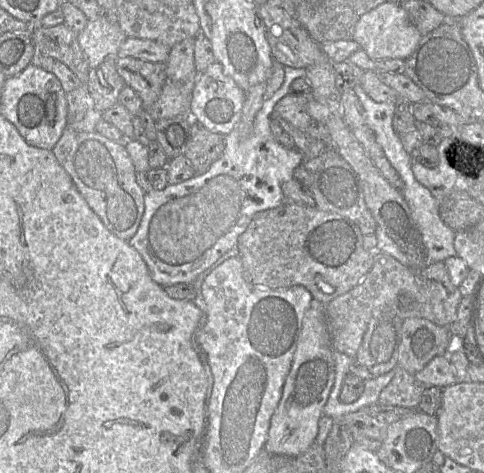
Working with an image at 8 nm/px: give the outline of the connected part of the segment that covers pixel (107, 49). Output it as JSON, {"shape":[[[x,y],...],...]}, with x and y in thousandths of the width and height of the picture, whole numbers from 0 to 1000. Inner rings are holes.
{"shape":[[[217,36],[182,44],[178,57],[161,70],[163,95],[180,118],[186,144],[205,140],[221,118],[240,121],[250,93],[262,80],[262,74],[250,63],[244,49],[229,49]]]}

